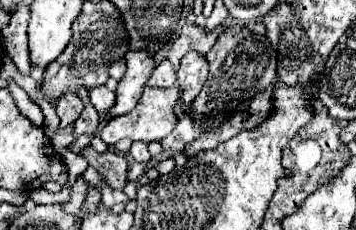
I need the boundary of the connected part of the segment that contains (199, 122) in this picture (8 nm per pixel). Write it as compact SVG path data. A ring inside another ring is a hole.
M230 24L220 34L212 50L206 54L206 60L210 64L210 72L202 92L198 94L198 98L194 98L190 108L192 124L200 132L218 130L242 102L248 102L258 92L264 92L278 78L278 72L276 72L278 56L274 54L270 40L238 24Z

